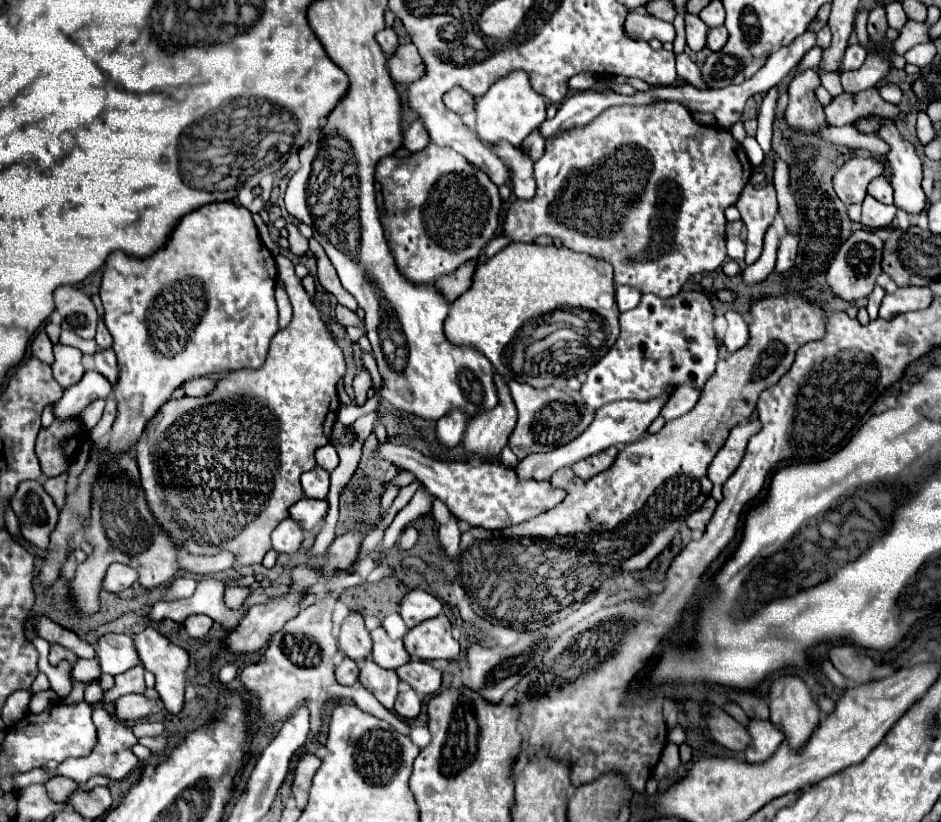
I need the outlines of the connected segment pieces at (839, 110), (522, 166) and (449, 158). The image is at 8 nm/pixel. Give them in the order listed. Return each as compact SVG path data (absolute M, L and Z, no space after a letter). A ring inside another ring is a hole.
M876 88L858 92L858 94L840 94L836 96L826 108L824 108L824 116L826 116L826 124L828 126L844 126L844 124L852 124L858 118L864 116L898 116L900 108L882 100L882 96L878 94Z
M498 140L496 144L490 144L492 152L508 166L508 170L512 172L512 192L516 194L516 198L528 200L536 194L536 182L532 176L532 160L530 156L526 156L526 152L522 150L522 146L512 146L508 144L508 140Z
M430 142L424 150L408 158L388 156L378 162L376 180L382 184L386 208L382 224L386 228L386 238L400 272L410 282L434 284L440 276L454 272L460 264L478 258L484 246L496 236L498 212L502 208L498 188L492 184L492 180L488 180L488 176L484 176L484 172L468 164L468 160L464 160L464 156L452 148L442 148Z

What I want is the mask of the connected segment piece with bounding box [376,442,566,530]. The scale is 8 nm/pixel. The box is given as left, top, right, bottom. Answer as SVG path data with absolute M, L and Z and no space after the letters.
M392 442L380 444L376 454L384 460L394 462L404 470L412 470L416 478L428 488L428 492L440 498L456 518L476 528L500 530L506 526L514 526L542 512L548 512L550 508L554 508L566 498L566 490L554 488L550 480L540 480L540 482L532 478L520 480L514 468L506 468L496 460L486 460L480 464L436 462L408 446L394 446Z

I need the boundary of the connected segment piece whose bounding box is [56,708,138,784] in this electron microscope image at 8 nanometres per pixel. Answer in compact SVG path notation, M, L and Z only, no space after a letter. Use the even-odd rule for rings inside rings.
M94 708L92 720L94 720L94 726L98 730L98 742L96 742L94 750L86 758L64 760L58 766L56 774L66 776L66 778L72 778L78 784L86 784L88 778L92 778L92 776L108 776L110 780L122 780L136 766L136 760L120 760L118 758L118 754L130 754L132 752L132 746L138 744L136 736L132 734L132 726L128 722L120 722L118 718L114 718L106 708Z

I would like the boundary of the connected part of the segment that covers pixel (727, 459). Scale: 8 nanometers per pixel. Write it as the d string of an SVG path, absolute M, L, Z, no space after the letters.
M750 420L750 422L738 424L736 428L732 428L728 440L724 442L724 448L720 448L720 452L712 460L712 464L708 468L708 478L714 484L712 498L716 502L722 500L722 486L724 486L724 482L740 466L740 462L744 458L744 452L746 452L746 444L752 438L752 434L760 432L760 426L762 426L760 420Z

